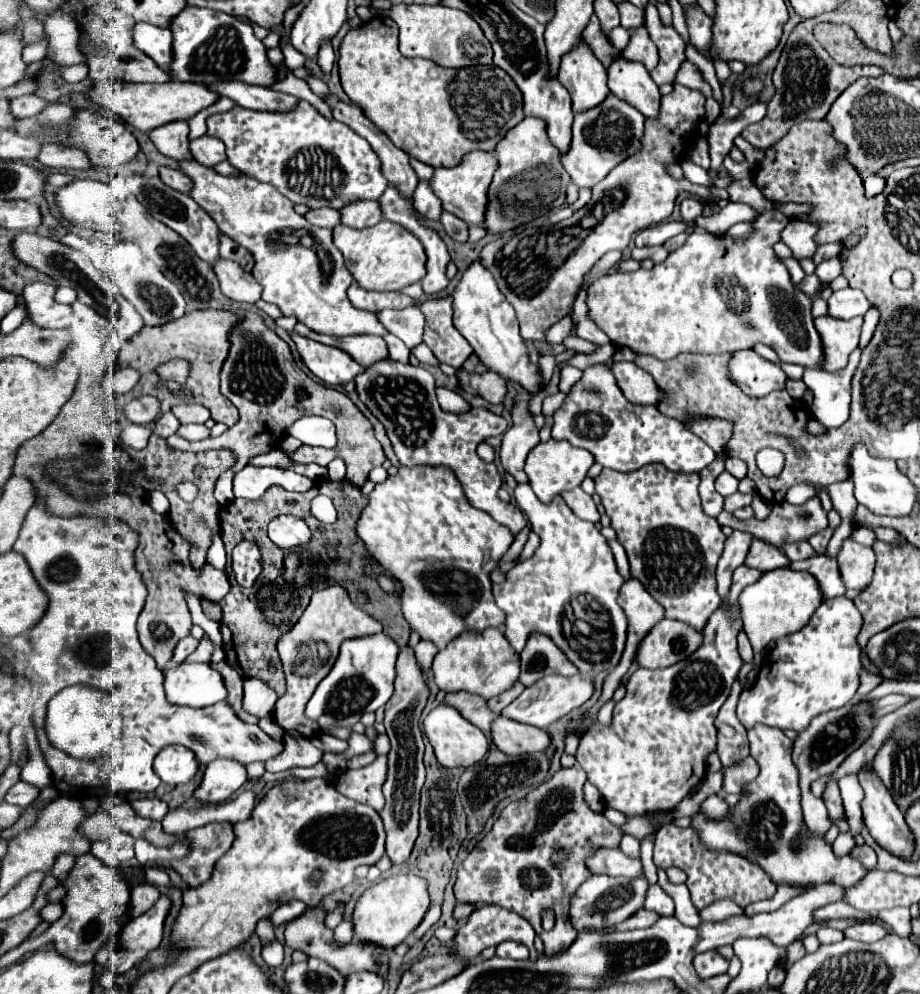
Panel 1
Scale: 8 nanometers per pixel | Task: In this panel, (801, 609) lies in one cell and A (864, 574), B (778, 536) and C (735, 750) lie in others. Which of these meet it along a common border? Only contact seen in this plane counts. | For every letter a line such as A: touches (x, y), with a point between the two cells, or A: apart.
A: apart
B: apart
C: touches (740, 684)

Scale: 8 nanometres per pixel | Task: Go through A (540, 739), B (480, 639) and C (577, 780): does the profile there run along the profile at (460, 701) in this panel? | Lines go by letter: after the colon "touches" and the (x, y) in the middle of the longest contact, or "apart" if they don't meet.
A: touches (490, 726)
B: touches (466, 691)
C: apart

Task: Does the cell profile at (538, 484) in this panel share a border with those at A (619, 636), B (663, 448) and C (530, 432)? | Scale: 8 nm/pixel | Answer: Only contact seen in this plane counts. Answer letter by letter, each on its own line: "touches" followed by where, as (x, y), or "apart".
A: touches (539, 499)
B: touches (576, 447)
C: touches (525, 460)

